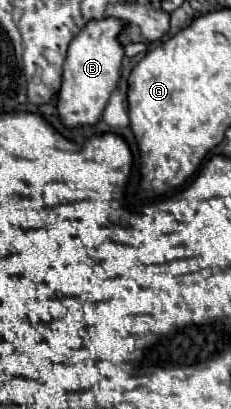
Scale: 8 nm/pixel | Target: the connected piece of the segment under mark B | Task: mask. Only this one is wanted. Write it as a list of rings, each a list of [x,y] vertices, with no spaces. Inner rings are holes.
[[[116,17],[92,19],[84,29],[74,37],[68,47],[68,57],[64,63],[64,79],[58,91],[58,113],[66,127],[94,125],[120,79],[120,65],[124,57],[124,45],[120,43],[120,33],[126,29],[126,23]]]

